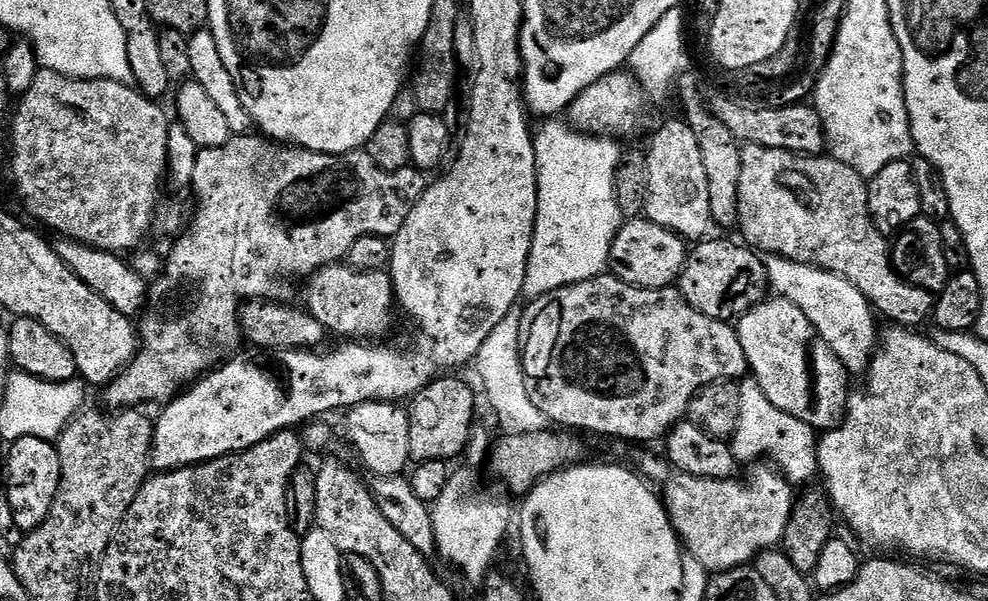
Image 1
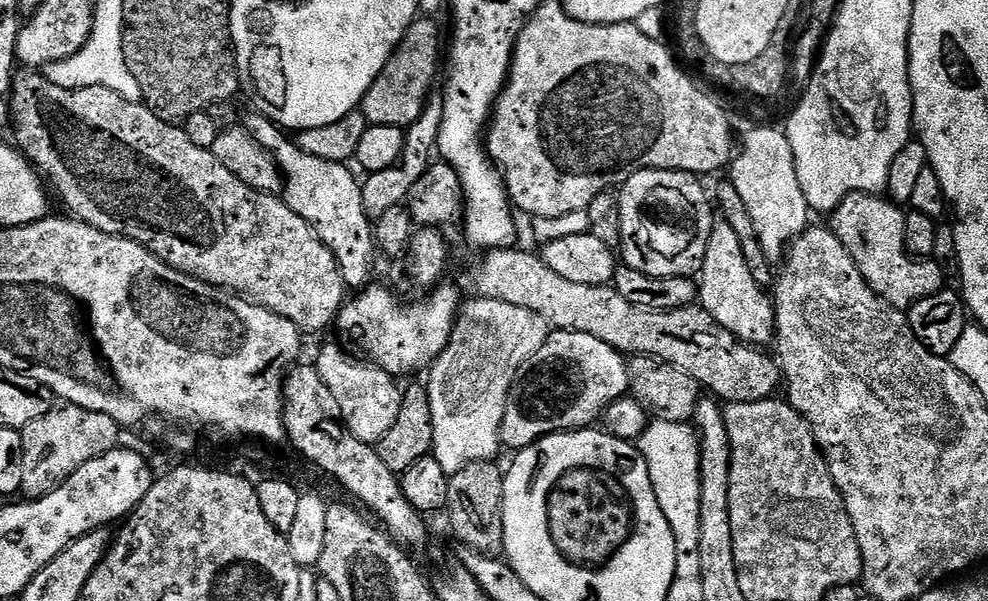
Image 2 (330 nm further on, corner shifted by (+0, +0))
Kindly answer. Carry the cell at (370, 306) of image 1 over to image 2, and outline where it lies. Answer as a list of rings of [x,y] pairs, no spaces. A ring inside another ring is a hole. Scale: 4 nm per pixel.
[[[36,70],[21,71],[13,79],[10,93],[11,104],[12,128],[16,131],[15,147],[23,152],[37,172],[46,177],[47,183],[51,185],[54,192],[54,187],[56,187],[57,194],[64,199],[65,206],[72,211],[69,213],[75,219],[111,236],[125,236],[128,240],[138,242],[174,270],[184,272],[187,276],[193,276],[207,284],[213,284],[215,288],[226,288],[229,292],[243,296],[245,300],[294,322],[294,326],[300,329],[301,333],[320,332],[323,328],[333,327],[336,317],[340,315],[340,310],[346,303],[346,295],[344,296],[346,285],[334,254],[321,242],[316,231],[305,220],[298,218],[298,214],[294,214],[294,210],[290,210],[290,206],[284,203],[279,195],[267,196],[252,188],[247,188],[241,180],[234,178],[234,174],[230,174],[230,170],[226,170],[226,166],[222,166],[222,162],[218,162],[218,158],[214,158],[212,151],[202,146],[194,146],[194,142],[186,138],[183,127],[167,124],[162,118],[154,115],[147,104],[130,102],[114,90],[106,90],[102,86],[86,86],[85,88],[54,86],[54,82],[50,82]]]

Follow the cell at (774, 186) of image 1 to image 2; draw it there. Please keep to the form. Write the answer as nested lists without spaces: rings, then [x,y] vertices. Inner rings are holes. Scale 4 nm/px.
[[[855,192],[830,213],[832,233],[846,246],[846,254],[854,258],[854,266],[866,278],[870,290],[892,308],[907,310],[922,298],[932,296],[945,287],[946,273],[931,258],[914,258],[906,250],[904,218],[901,205],[880,194]]]

